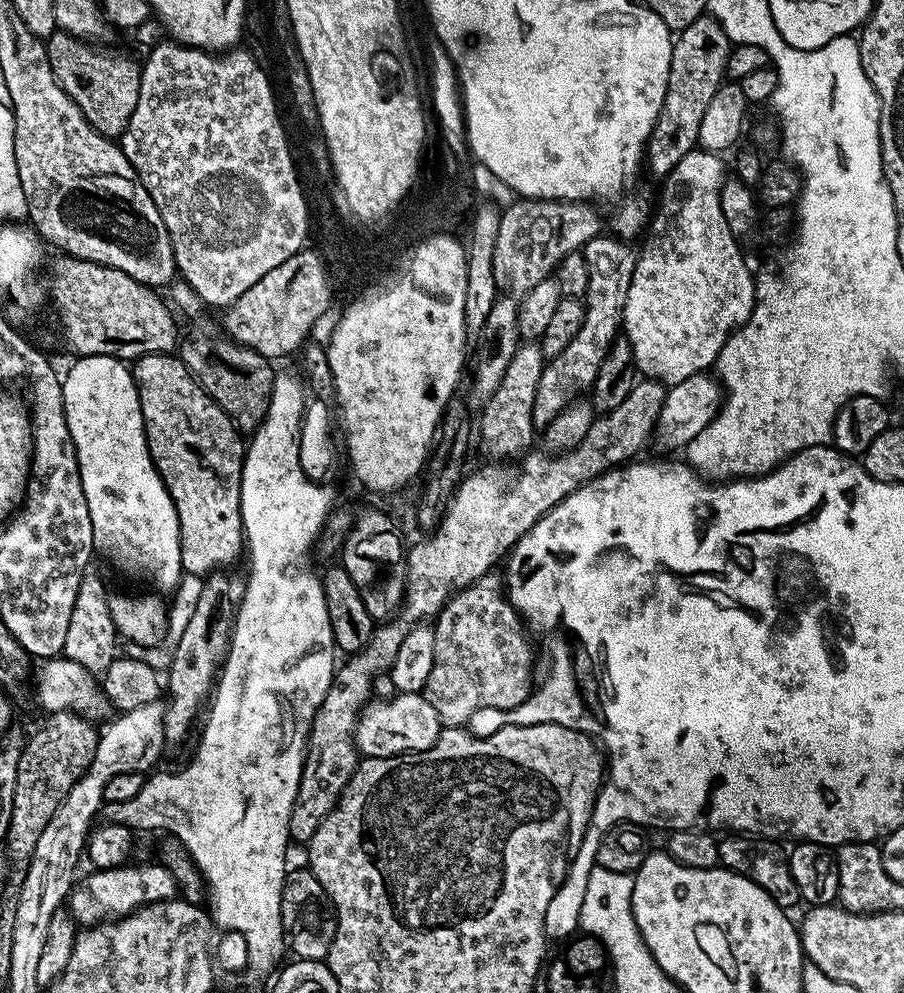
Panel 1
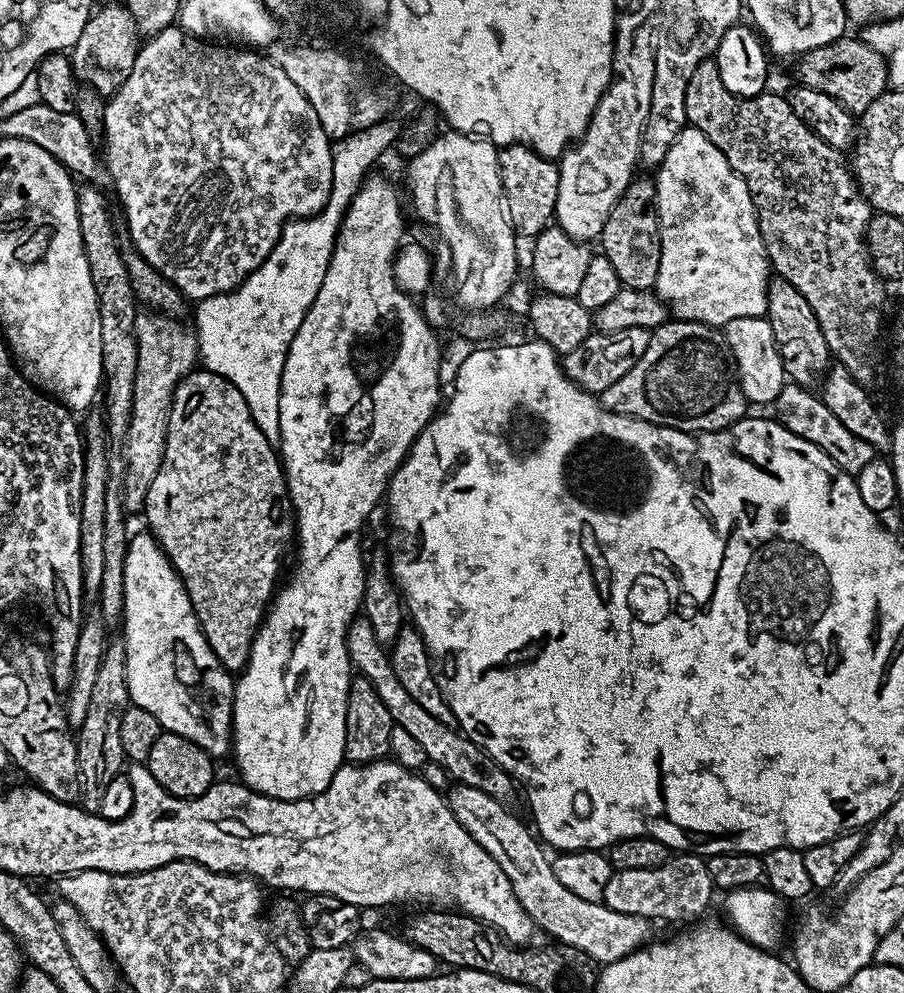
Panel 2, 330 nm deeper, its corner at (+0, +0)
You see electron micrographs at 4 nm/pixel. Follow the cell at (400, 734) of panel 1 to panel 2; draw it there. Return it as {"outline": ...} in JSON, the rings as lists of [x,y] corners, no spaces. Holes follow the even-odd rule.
{"outline":[[[456,784],[446,796],[448,808],[458,818],[458,822],[468,831],[470,838],[502,866],[502,874],[510,878],[510,886],[514,886],[514,894],[518,902],[522,902],[522,910],[530,914],[541,933],[544,932],[553,941],[566,948],[582,950],[597,965],[613,964],[631,955],[653,939],[653,921],[641,916],[622,914],[609,908],[603,902],[589,902],[586,898],[578,898],[562,882],[558,882],[558,874],[554,874],[552,860],[545,845],[538,839],[537,833],[528,828],[515,816],[511,807],[502,805],[490,794],[482,794],[482,790],[474,790],[474,786]]]}

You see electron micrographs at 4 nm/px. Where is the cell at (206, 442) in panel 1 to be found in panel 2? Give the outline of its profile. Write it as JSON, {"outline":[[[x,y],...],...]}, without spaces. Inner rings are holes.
{"outline":[[[193,370],[182,377],[176,389],[173,390],[164,457],[161,460],[160,469],[154,475],[154,480],[150,482],[142,516],[148,519],[147,531],[151,532],[157,544],[168,555],[168,561],[171,562],[174,571],[182,578],[184,589],[190,598],[192,609],[198,618],[200,629],[210,650],[214,650],[218,662],[226,671],[233,674],[243,672],[252,649],[252,639],[256,637],[256,631],[259,630],[260,623],[264,620],[264,613],[272,597],[276,595],[278,585],[282,580],[280,567],[284,564],[284,555],[287,552],[289,555],[290,545],[294,540],[294,513],[292,501],[288,498],[288,483],[284,477],[284,465],[277,449],[274,447],[273,441],[268,440],[266,434],[262,434],[262,430],[258,430],[258,422],[254,422],[254,418],[250,414],[250,406],[246,406],[246,398],[242,398],[242,394],[238,394],[238,386],[231,384],[226,377],[207,370]]]}

